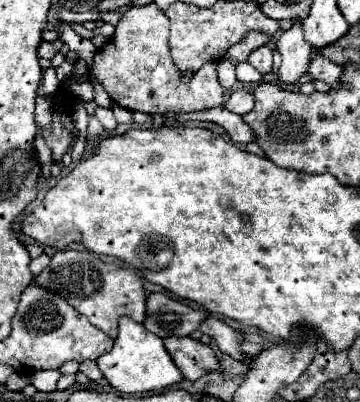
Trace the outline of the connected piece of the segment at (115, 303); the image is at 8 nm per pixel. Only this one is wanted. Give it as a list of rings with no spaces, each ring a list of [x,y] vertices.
[[[68,249],[54,253],[50,265],[40,275],[36,275],[32,283],[64,297],[80,315],[84,315],[94,327],[102,329],[112,339],[116,337],[118,317],[128,315],[140,323],[146,315],[146,291],[142,287],[142,279],[130,269],[122,269],[110,263],[102,263],[98,257],[90,257],[88,251]]]

